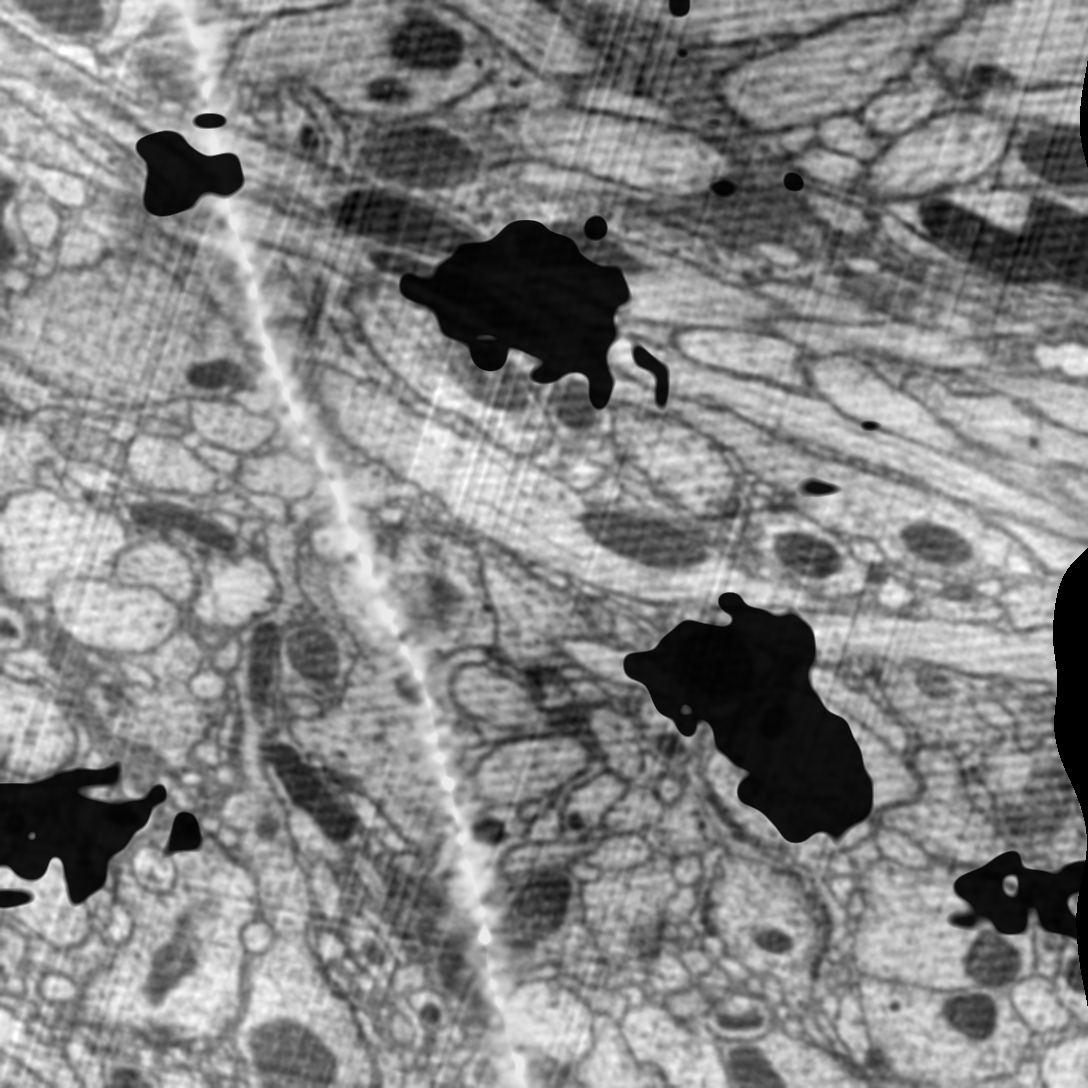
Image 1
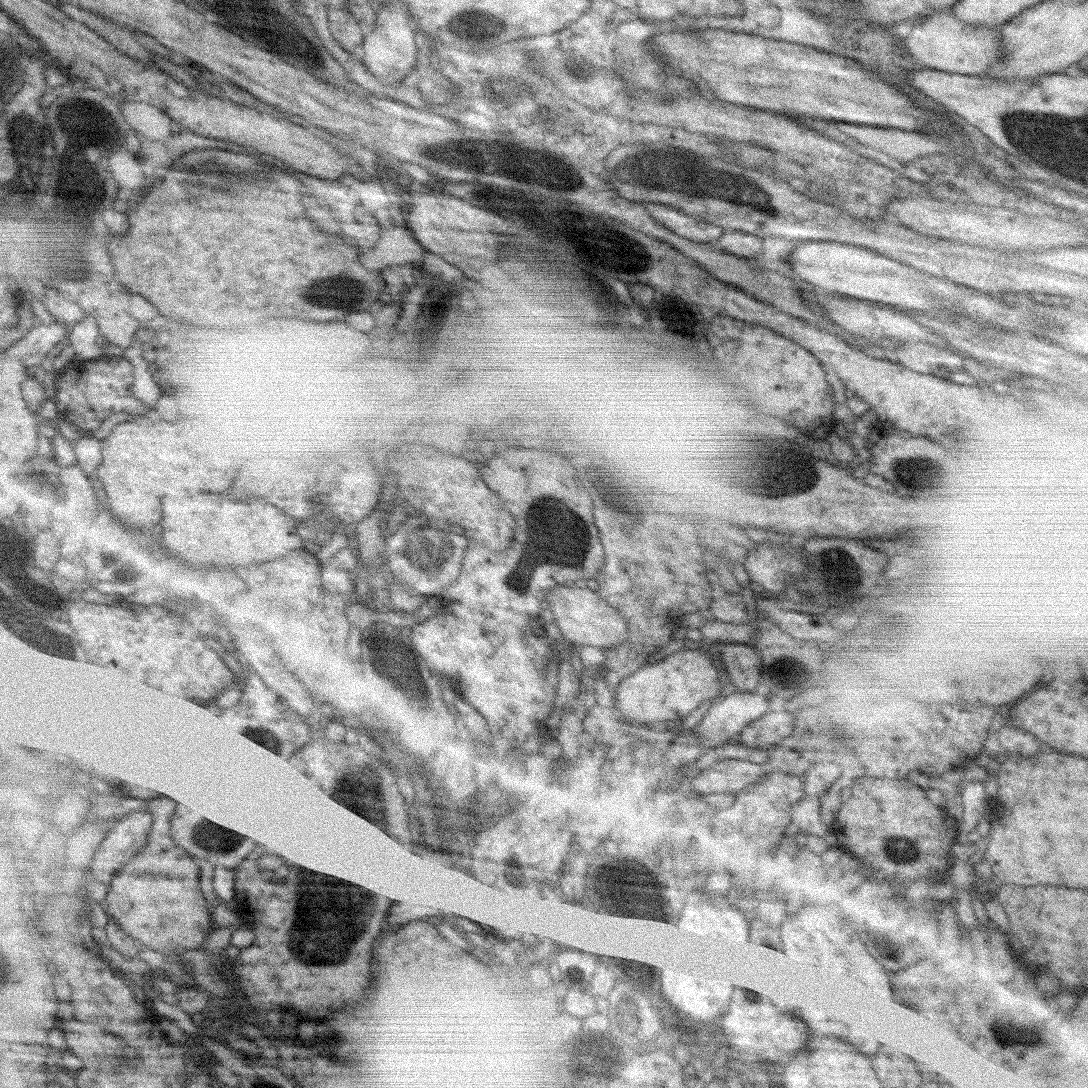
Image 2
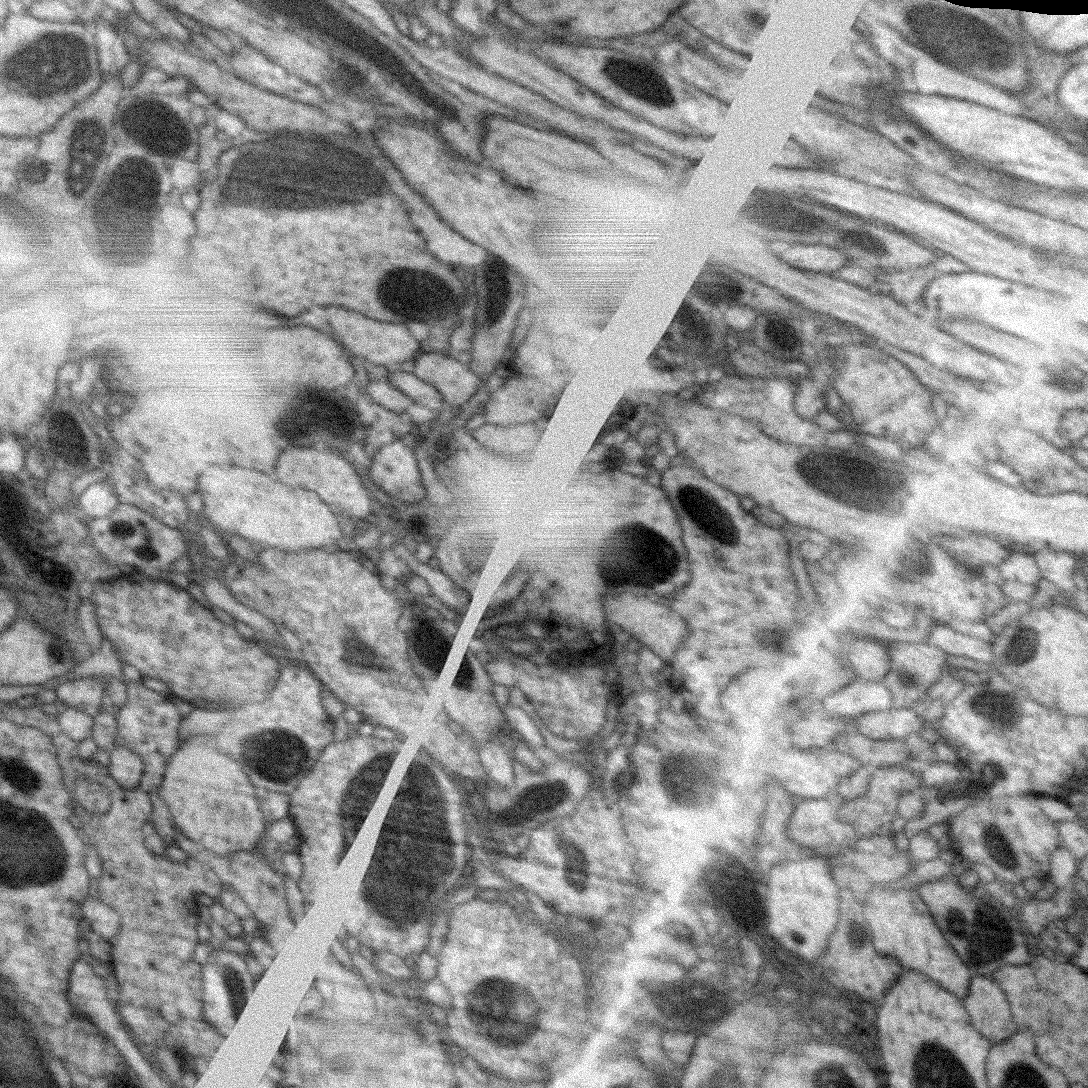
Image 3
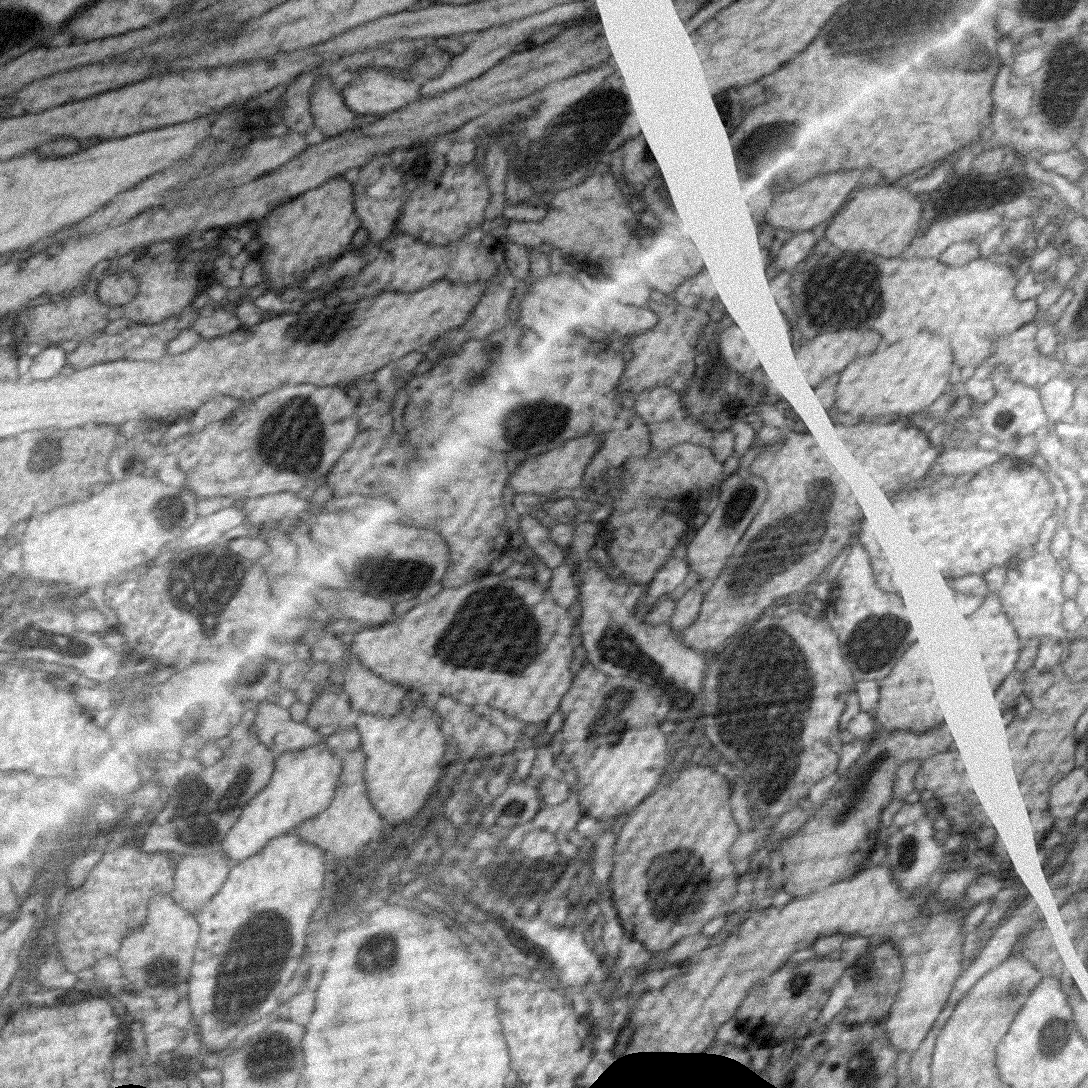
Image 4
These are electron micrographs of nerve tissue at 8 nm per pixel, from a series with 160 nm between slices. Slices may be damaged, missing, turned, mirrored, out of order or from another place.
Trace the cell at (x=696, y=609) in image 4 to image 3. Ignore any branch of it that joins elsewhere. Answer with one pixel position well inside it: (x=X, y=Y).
(x=498, y=763)

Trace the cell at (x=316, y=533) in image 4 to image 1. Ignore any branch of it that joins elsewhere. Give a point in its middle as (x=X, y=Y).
(x=618, y=738)

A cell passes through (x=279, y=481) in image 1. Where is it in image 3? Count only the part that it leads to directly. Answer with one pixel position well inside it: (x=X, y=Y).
(x=455, y=383)

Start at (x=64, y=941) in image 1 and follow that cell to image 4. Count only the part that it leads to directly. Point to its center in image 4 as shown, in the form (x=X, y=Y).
(x=925, y=681)

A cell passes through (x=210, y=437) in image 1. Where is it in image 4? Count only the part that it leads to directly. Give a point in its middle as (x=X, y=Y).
(x=807, y=206)

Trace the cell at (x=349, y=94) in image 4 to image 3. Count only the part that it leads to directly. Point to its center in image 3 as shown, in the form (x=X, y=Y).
(x=814, y=258)

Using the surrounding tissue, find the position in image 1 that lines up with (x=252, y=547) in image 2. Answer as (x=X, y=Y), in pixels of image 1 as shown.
(x=141, y=624)

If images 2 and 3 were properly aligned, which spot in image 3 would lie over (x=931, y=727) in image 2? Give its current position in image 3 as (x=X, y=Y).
(x=1051, y=749)

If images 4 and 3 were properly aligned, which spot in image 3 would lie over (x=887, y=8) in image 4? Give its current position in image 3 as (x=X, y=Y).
(x=336, y=162)

